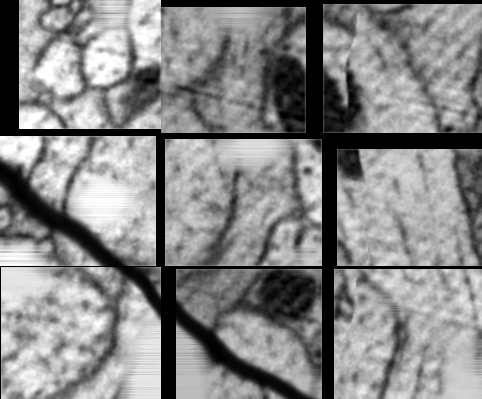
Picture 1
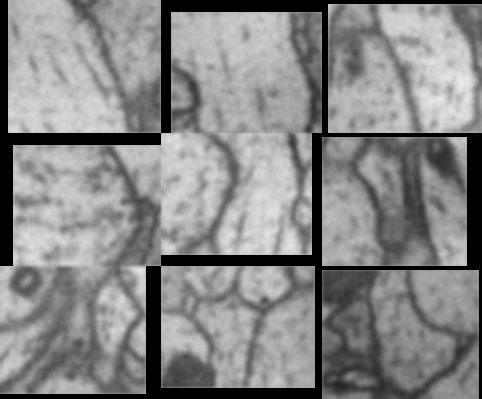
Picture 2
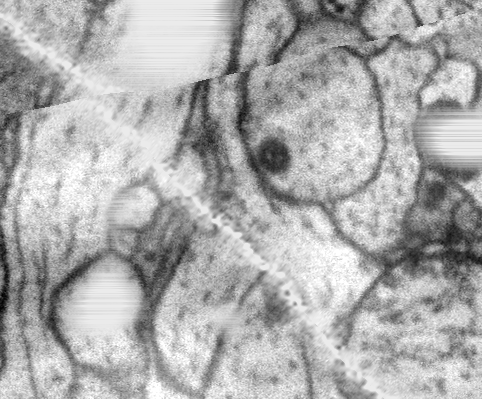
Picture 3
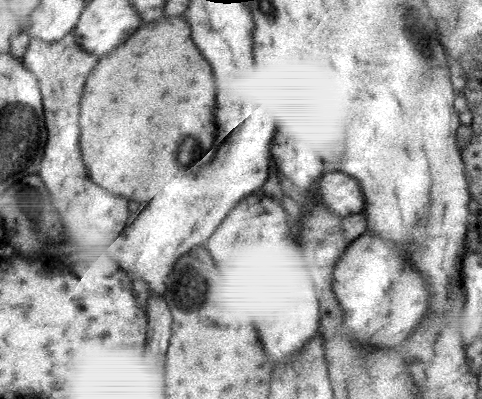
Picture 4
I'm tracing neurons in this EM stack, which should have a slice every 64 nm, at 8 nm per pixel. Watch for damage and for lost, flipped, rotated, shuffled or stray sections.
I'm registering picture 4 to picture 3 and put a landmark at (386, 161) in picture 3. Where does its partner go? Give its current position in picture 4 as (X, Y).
(75, 166)

